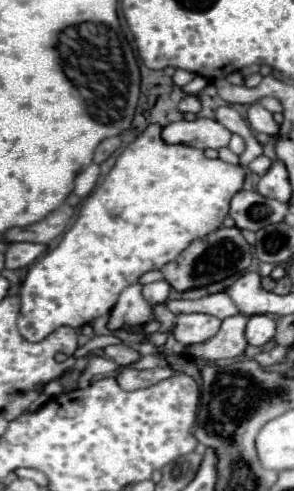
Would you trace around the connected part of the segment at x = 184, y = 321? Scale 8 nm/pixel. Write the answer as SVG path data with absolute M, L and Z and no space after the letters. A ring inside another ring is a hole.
M190 313L190 315L178 315L178 325L174 327L174 339L190 345L190 343L204 343L210 339L210 335L218 333L218 327L222 321L214 315L200 315L200 313Z

